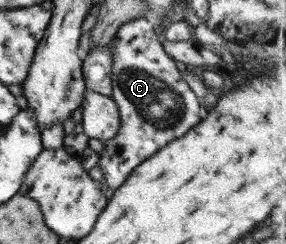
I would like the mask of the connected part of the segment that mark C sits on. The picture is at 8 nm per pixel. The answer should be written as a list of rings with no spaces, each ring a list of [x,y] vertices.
[[[147,17],[135,18],[115,31],[108,42],[111,51],[111,98],[119,113],[119,130],[103,141],[98,162],[104,187],[119,188],[128,174],[168,142],[183,136],[202,118],[198,100],[181,80],[174,61],[161,46],[161,35]]]

